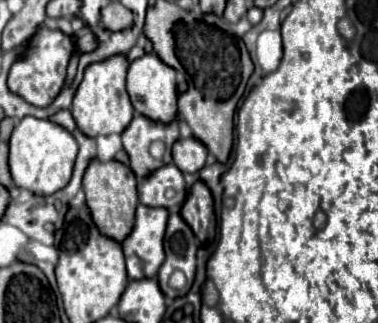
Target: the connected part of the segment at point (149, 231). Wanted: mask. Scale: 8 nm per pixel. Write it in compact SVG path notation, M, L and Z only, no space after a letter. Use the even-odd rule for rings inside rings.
M138 204L136 224L132 234L124 240L122 250L126 256L128 278L156 278L158 268L164 262L164 232L166 232L168 210L150 208Z

